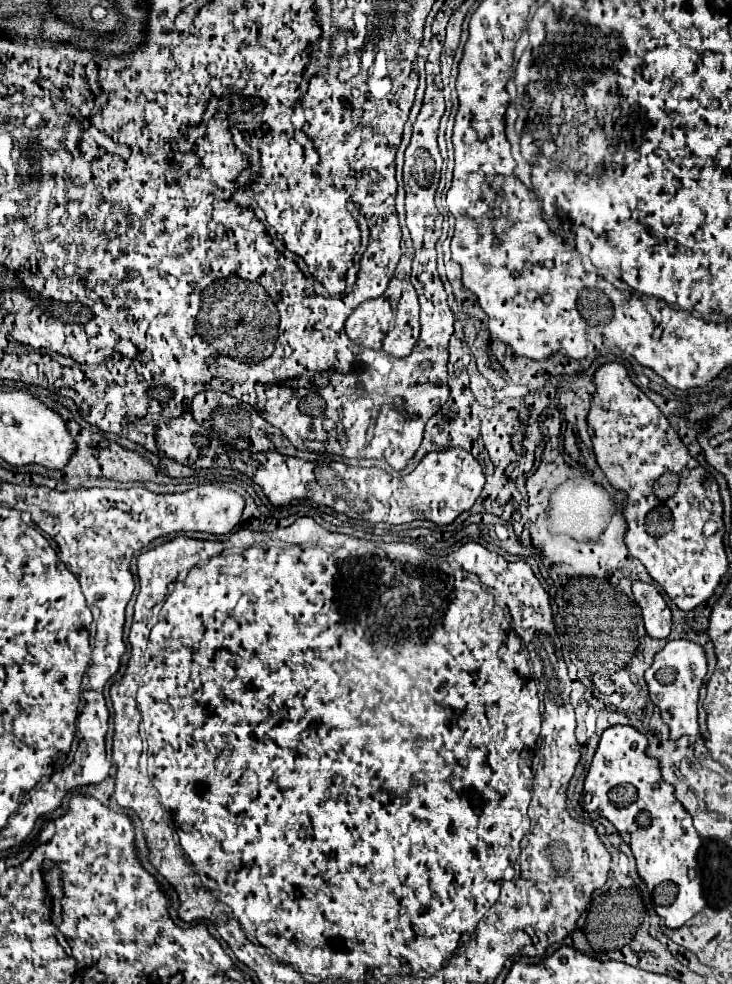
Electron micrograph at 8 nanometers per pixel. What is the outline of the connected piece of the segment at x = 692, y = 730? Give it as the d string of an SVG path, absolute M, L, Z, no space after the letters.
M670 640L660 652L656 652L652 666L644 674L650 700L660 708L660 716L670 728L670 740L678 740L680 736L698 736L698 690L700 686L692 678L694 676L692 664L706 664L702 646L690 640Z

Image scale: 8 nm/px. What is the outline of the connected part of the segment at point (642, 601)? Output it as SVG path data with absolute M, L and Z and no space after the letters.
M634 582L632 584L632 594L642 608L642 618L646 624L646 632L652 638L668 638L670 634L670 608L666 600L660 596L656 586L646 584L646 582Z

